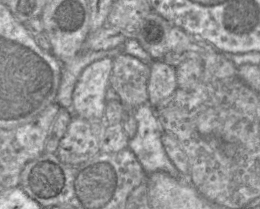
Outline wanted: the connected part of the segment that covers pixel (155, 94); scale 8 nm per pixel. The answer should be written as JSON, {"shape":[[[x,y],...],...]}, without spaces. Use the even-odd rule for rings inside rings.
{"shape":[[[153,60],[148,80],[148,102],[156,109],[159,104],[169,98],[176,89],[176,68],[161,61]]]}

